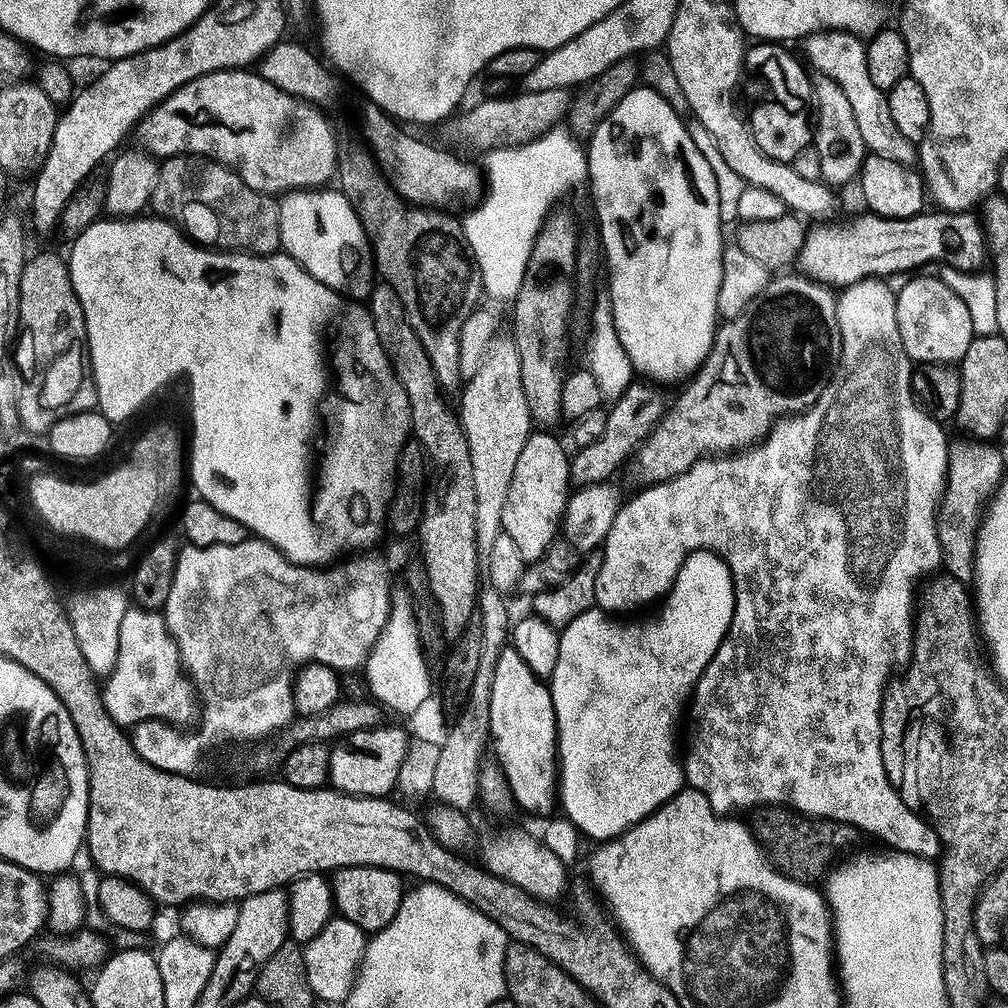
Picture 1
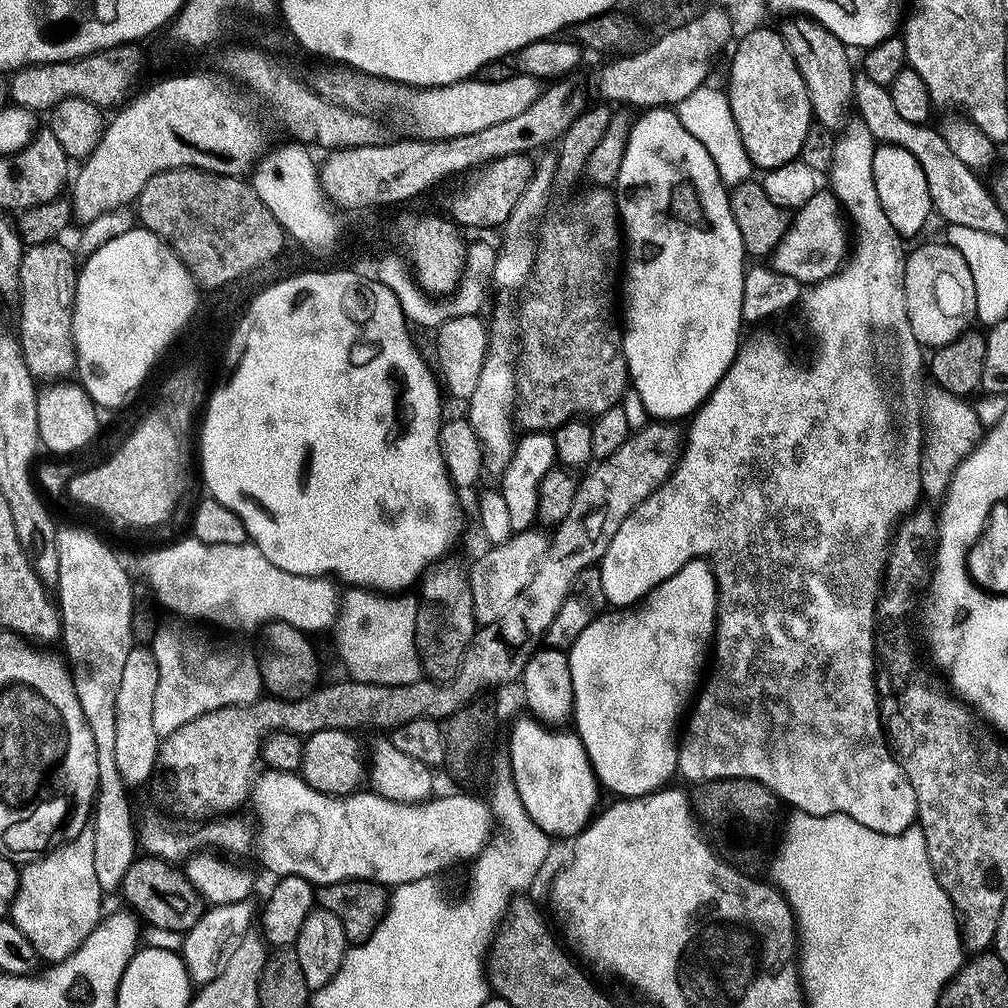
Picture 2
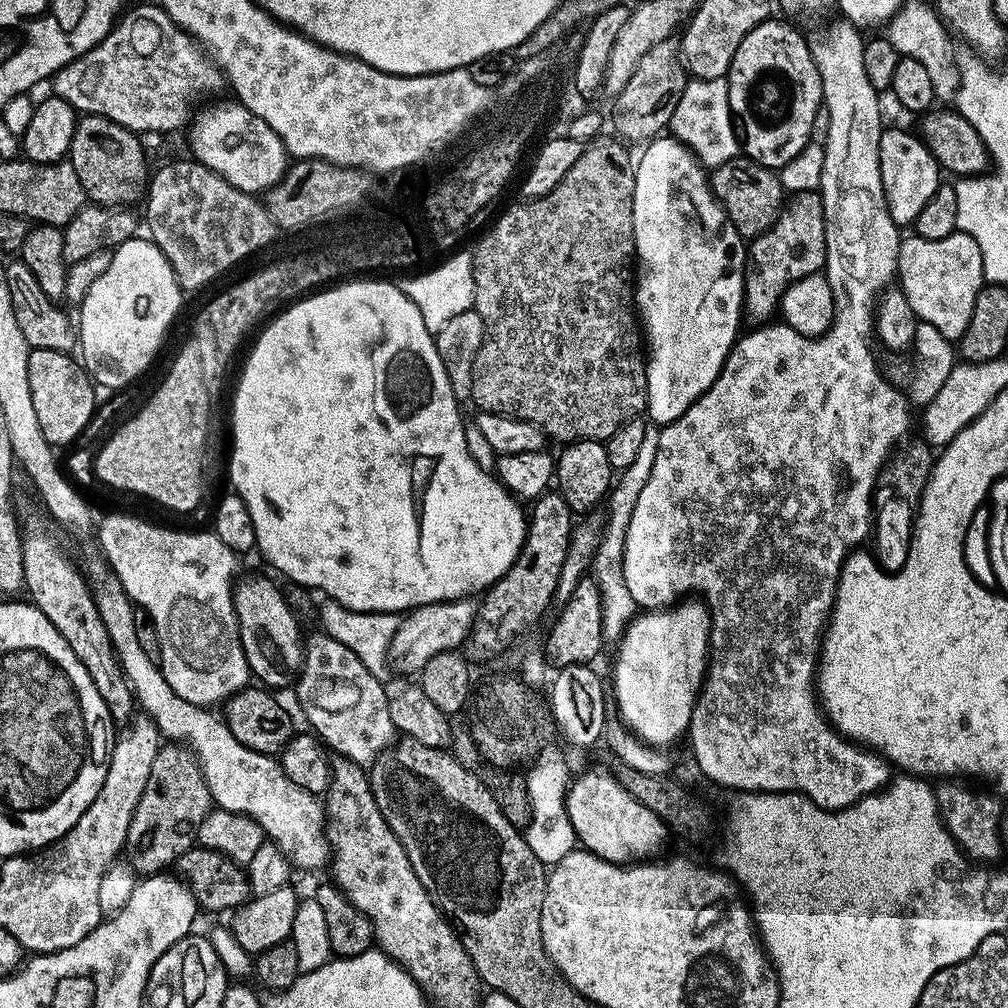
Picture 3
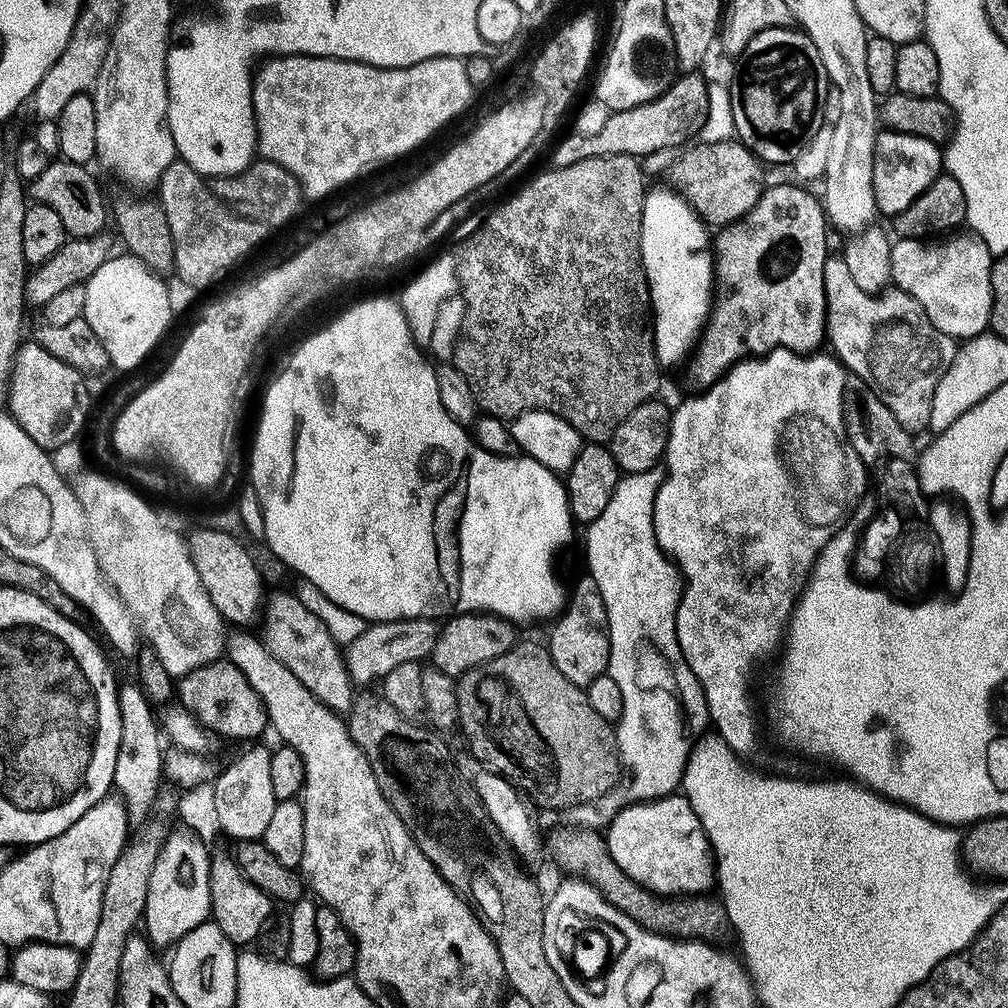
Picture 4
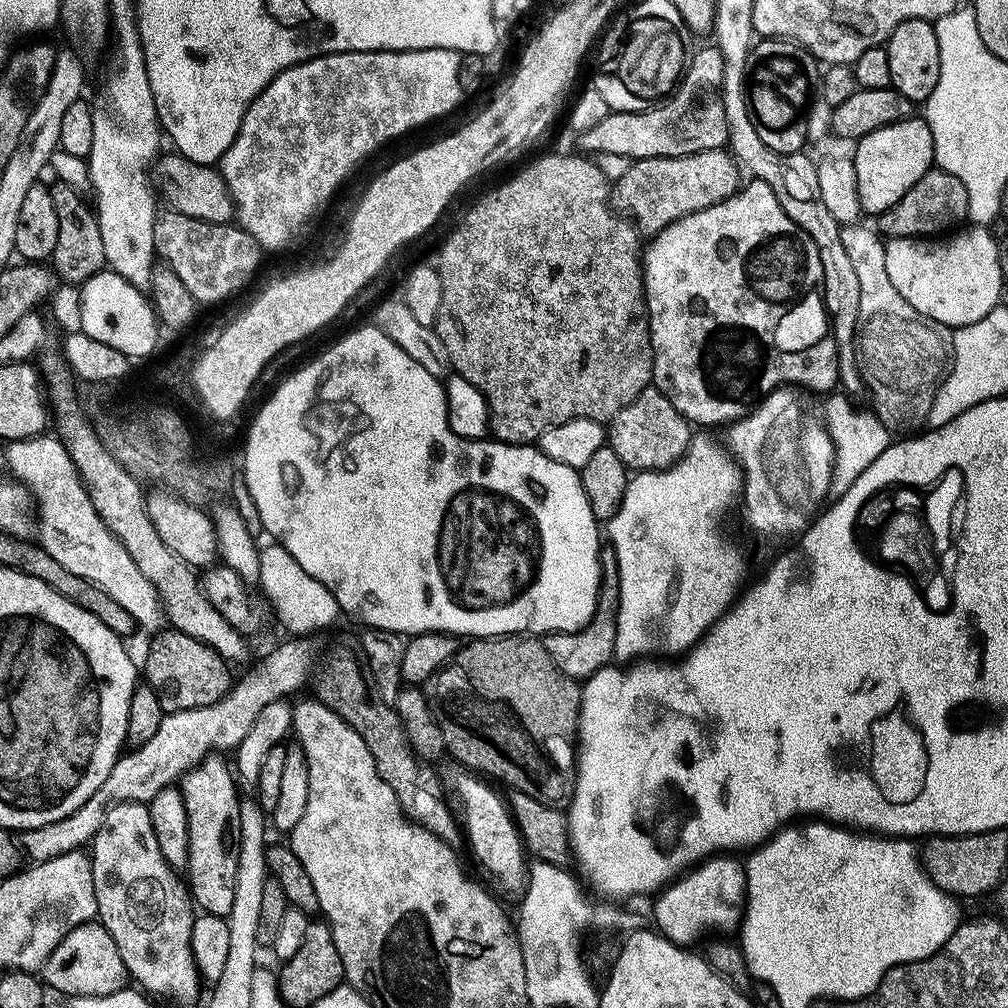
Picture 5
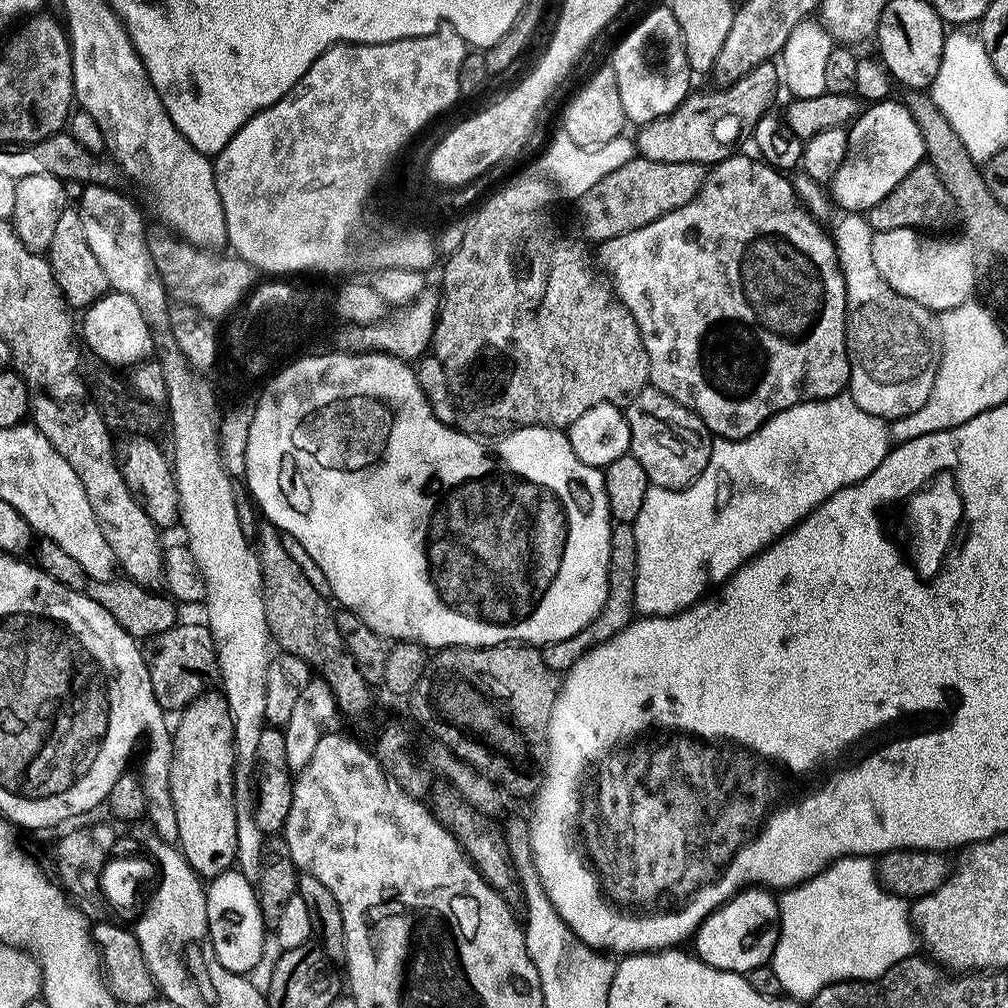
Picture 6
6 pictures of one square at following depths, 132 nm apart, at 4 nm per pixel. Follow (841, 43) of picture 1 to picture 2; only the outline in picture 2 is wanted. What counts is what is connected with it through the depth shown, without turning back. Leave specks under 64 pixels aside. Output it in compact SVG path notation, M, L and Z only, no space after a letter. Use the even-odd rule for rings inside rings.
M862 74L853 77L853 99L859 119L864 121L874 139L882 144L902 146L902 150L910 150L910 154L918 158L918 166L922 166L922 174L926 174L926 186L930 186L935 215L940 215L945 225L957 224L999 234L1005 231L1006 218L996 199L990 195L989 187L980 182L981 177L970 166L966 166L966 162L962 162L962 158L958 158L950 146L946 146L943 136L935 127L906 122L906 118L901 118L895 109L888 89L878 86Z

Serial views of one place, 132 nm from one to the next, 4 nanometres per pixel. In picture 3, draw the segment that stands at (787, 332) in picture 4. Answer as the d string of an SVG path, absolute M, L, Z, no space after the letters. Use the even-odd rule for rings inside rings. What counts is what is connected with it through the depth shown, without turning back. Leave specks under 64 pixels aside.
M819 191L797 192L781 207L780 217L761 236L755 237L747 245L746 263L744 265L743 311L747 315L749 312L756 319L756 322L767 321L771 317L768 315L779 309L780 296L795 280L820 272L825 267L825 254L826 226L824 225L824 207L820 201Z

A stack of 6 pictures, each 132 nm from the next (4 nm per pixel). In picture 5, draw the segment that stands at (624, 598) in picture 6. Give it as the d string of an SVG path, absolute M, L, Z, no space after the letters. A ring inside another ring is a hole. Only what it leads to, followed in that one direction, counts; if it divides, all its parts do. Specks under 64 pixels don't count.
M604 550L600 553L600 596L596 600L596 612L577 632L549 632L543 637L546 654L554 658L554 666L571 680L583 682L595 672L609 667L616 654L616 611L620 601L618 562L616 553Z

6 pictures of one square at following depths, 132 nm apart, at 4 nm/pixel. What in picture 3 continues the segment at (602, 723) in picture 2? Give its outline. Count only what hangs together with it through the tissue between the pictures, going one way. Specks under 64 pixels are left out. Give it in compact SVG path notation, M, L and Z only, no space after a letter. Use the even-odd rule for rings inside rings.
M696 598L677 602L663 610L644 610L628 621L618 641L616 665L612 668L610 692L616 695L616 708L620 711L623 727L631 735L649 746L668 746L688 731L688 723L700 694L708 666L712 618L707 604Z

